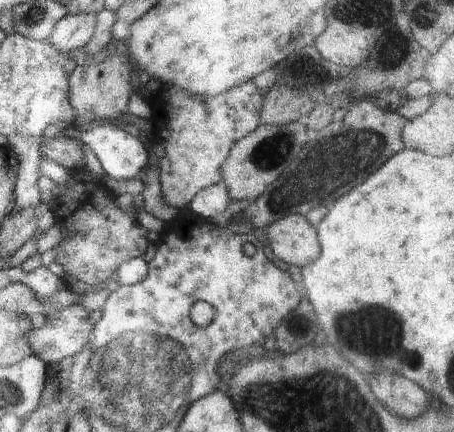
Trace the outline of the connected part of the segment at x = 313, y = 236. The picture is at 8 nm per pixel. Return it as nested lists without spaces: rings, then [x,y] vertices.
[[[304,214],[288,215],[264,229],[275,256],[287,264],[301,266],[319,256],[316,228]]]

